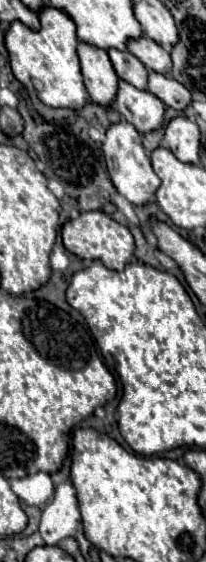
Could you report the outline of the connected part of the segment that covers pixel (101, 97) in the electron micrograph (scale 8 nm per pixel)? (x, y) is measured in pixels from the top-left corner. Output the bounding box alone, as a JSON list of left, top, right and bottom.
[78,43,118,105]

